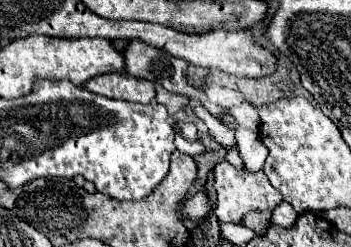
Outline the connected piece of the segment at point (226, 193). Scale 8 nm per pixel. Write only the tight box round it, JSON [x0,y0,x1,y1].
[217,160,283,222]

